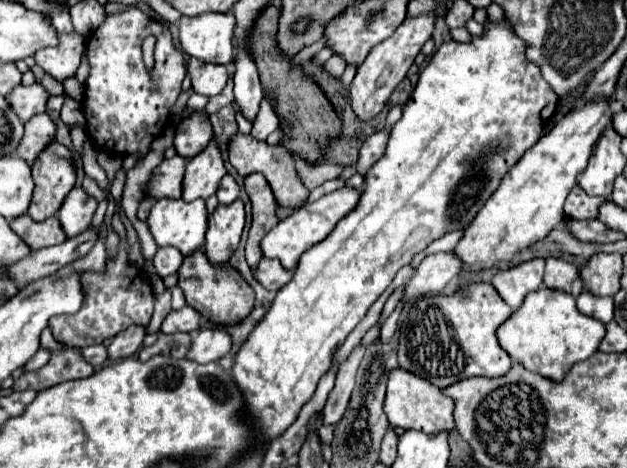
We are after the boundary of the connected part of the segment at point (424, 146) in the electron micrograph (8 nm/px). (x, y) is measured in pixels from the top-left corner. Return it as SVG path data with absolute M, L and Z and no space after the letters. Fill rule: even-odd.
M502 21L498 25L494 23L488 23L486 27L486 33L484 37L472 37L472 43L456 43L456 41L450 41L450 43L444 43L436 53L434 57L430 59L428 67L420 73L420 79L418 79L418 85L410 97L410 101L406 103L404 111L402 111L402 117L396 125L392 125L392 131L390 131L390 139L388 139L388 147L386 147L386 153L384 157L374 165L370 167L370 171L366 173L364 177L364 191L362 191L362 199L358 201L358 207L354 211L350 211L350 215L346 215L346 219L342 219L342 223L338 223L338 227L334 229L334 233L330 233L322 243L318 243L316 247L310 247L302 257L300 257L300 265L296 267L296 273L292 277L292 281L288 285L284 285L278 293L276 293L276 299L270 307L270 311L264 315L264 319L256 325L256 329L250 333L250 337L246 339L246 343L242 345L242 349L238 351L236 359L234 359L234 367L232 367L232 377L234 381L238 383L238 387L242 389L244 393L244 399L246 399L246 413L254 415L254 419L258 421L256 423L256 429L262 431L262 435L266 439L274 439L278 435L282 435L298 417L300 409L304 403L310 401L310 397L314 395L316 391L316 385L320 381L320 377L330 369L330 363L332 363L332 355L338 351L338 347L344 343L344 339L352 333L352 329L362 321L362 317L366 315L366 311L372 307L372 303L384 293L384 289L392 283L394 275L398 273L400 267L408 265L412 261L412 257L426 249L434 239L442 237L444 233L448 231L454 231L454 229L462 229L462 227L468 227L470 225L470 219L474 219L474 215L480 211L480 207L488 201L488 197L498 189L502 177L510 171L510 167L524 155L526 149L530 149L538 139L540 139L540 133L542 133L542 125L554 115L556 111L556 105L558 105L558 95L552 91L552 87L542 79L540 75L540 69L530 63L524 55L524 41L518 39L514 35L514 31L510 31L512 27Z

